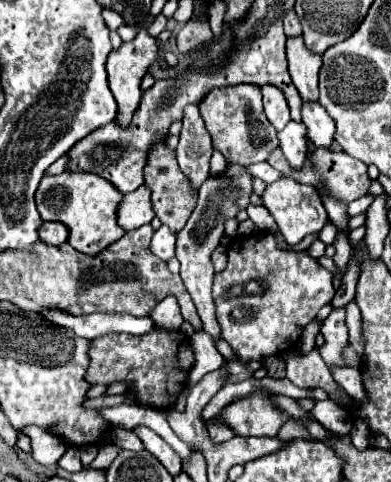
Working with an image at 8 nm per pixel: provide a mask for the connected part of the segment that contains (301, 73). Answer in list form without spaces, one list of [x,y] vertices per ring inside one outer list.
[[[289,36],[287,38],[287,62],[289,62],[289,74],[301,98],[317,100],[319,98],[317,74],[321,68],[321,54],[311,52],[305,46],[303,36]]]

